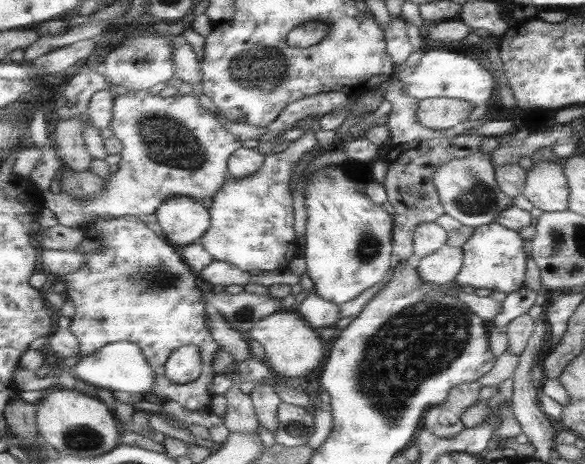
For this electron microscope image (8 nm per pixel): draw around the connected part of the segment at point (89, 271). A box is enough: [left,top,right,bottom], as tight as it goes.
[60,216,221,411]

